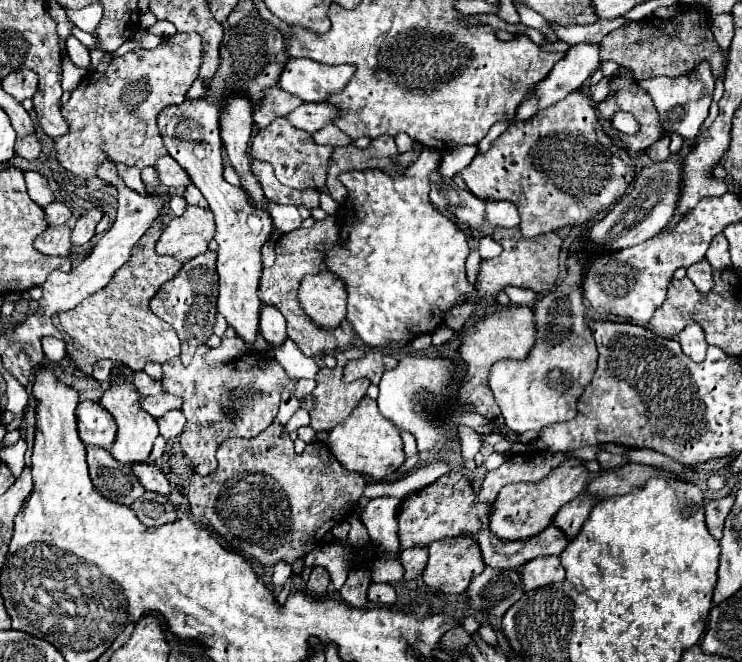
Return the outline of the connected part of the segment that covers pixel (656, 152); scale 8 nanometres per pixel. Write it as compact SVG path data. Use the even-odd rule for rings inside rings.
M663 136L653 145L651 145L649 148L649 153L648 153L648 149L646 150L646 153L654 161L659 161L659 162L664 161L671 154L669 145L670 145L670 141L668 141L668 137Z

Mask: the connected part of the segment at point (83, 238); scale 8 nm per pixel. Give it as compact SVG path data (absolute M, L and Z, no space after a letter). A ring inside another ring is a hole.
M97 209L87 211L85 215L81 215L77 219L77 225L75 225L73 233L71 233L71 245L79 247L79 245L89 243L91 237L95 235L95 225L101 221L101 217L103 217L103 213L97 211Z

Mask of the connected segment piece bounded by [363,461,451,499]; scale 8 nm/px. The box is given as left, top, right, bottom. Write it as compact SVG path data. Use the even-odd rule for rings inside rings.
M433 461L427 465L421 465L413 471L409 471L405 477L393 481L393 483L371 483L365 487L363 497L373 499L377 495L387 495L387 497L407 497L409 493L415 493L417 489L423 489L425 485L431 485L433 481L437 481L441 475L447 475L451 469L445 461Z

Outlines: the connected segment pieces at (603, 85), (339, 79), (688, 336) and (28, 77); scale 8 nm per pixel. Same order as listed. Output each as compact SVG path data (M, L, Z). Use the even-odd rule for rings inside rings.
M601 79L597 85L591 85L591 91L589 91L589 97L595 101L595 103L599 103L599 101L603 101L605 97L609 95L609 79Z
M289 57L281 75L279 87L301 101L323 101L329 93L335 93L347 85L353 75L353 65L323 65L311 59Z
M693 323L693 325L687 325L679 335L679 345L683 347L683 353L693 359L695 363L701 363L705 359L705 351L707 351L707 341L705 341L705 335L703 335L703 329Z
M19 69L9 73L7 77L1 79L1 87L15 99L23 101L33 97L33 91L37 91L37 73L29 69Z

